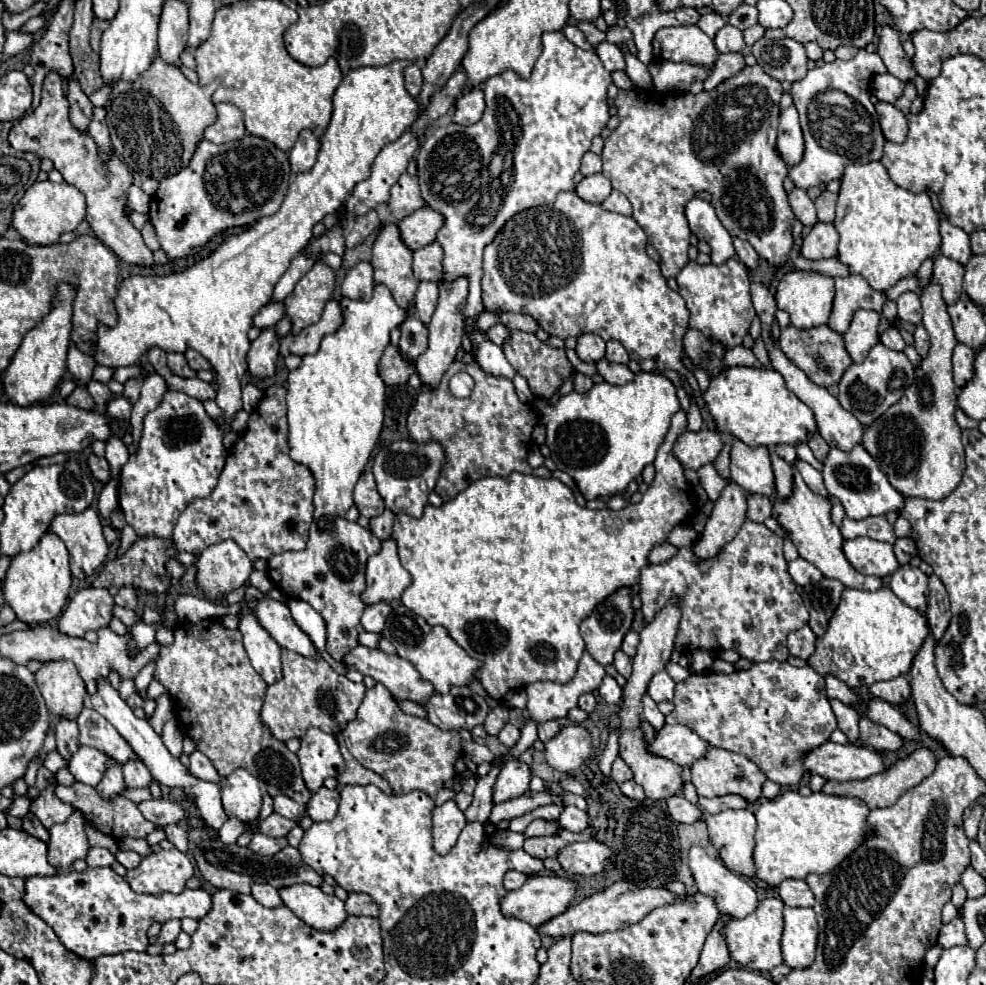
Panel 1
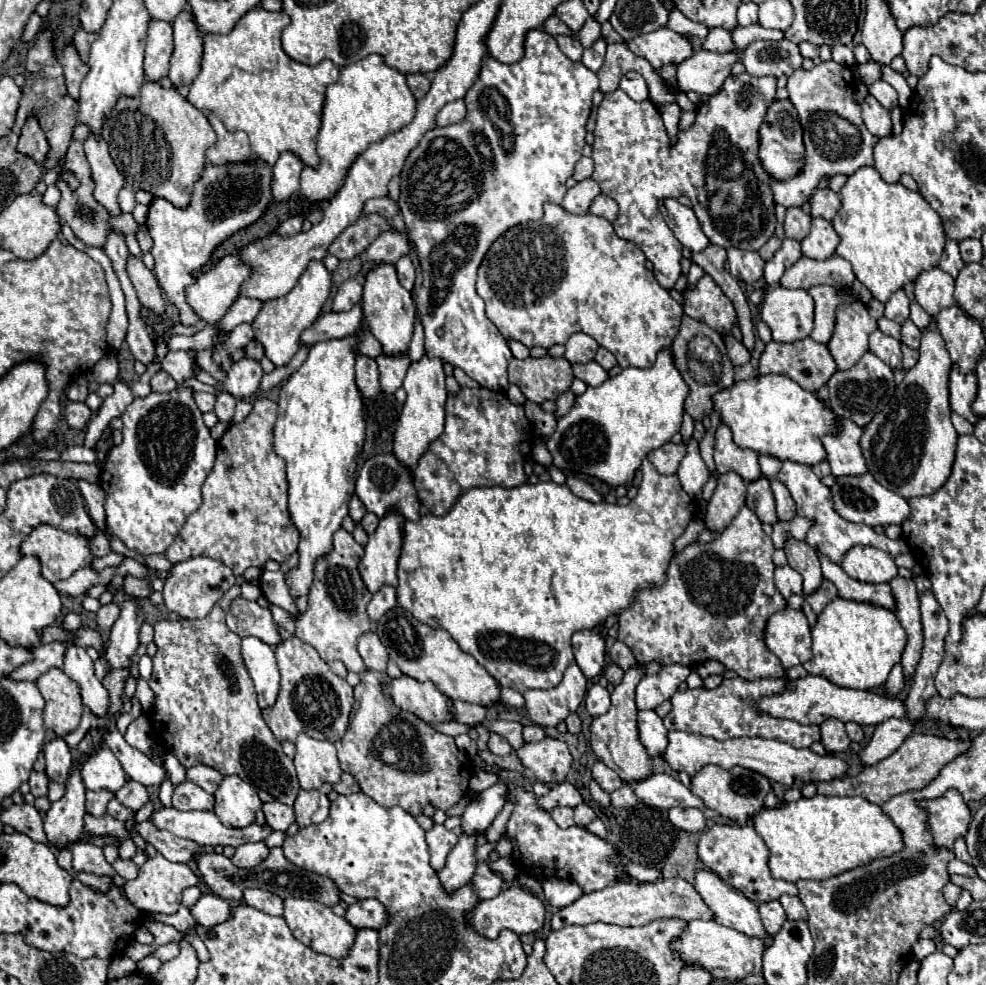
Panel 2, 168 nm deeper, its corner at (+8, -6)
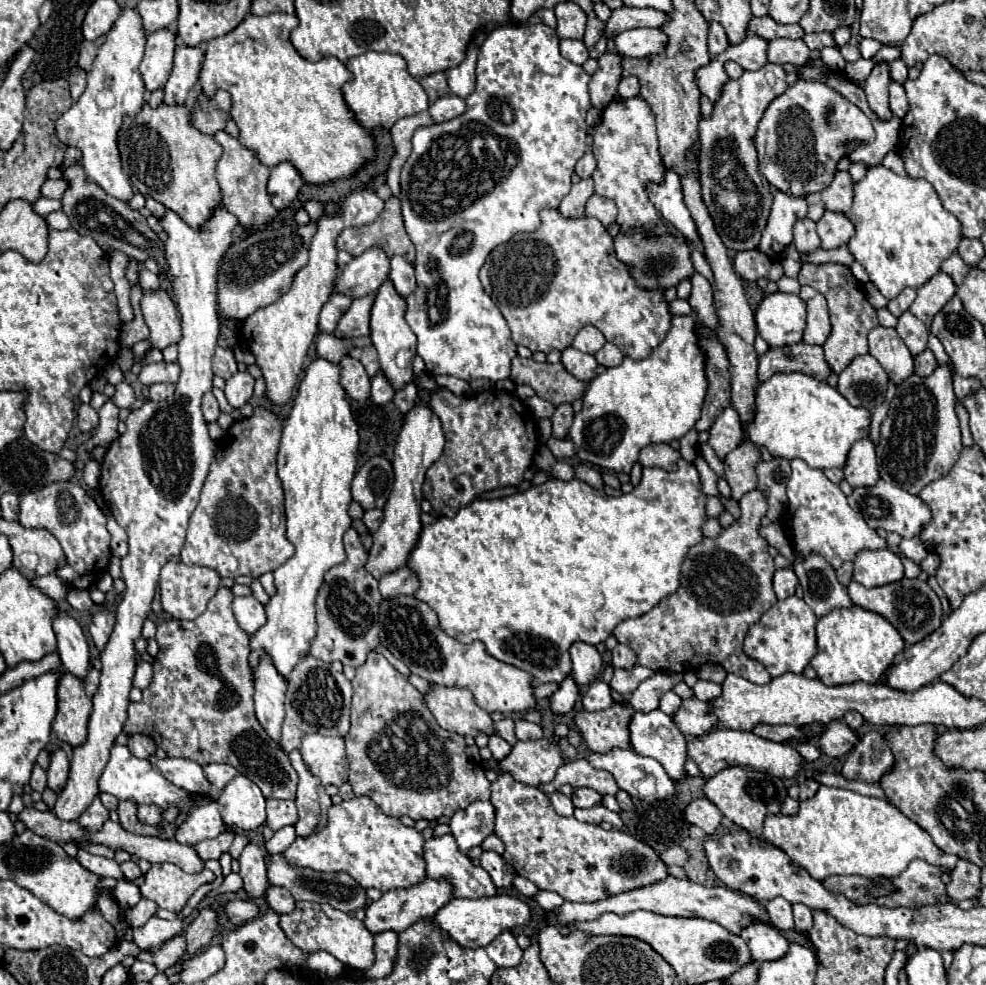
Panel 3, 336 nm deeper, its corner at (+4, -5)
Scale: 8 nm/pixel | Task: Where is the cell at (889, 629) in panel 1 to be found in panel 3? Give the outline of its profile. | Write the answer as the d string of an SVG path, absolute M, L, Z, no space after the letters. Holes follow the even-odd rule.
M853 605L851 609L833 609L831 613L827 613L825 617L821 617L817 621L817 655L811 659L811 667L817 671L817 677L829 685L829 687L837 687L837 685L847 685L847 683L855 683L857 679L861 679L863 683L877 683L883 673L891 667L893 657L897 653L901 653L905 647L899 631L881 615L861 609L857 605Z

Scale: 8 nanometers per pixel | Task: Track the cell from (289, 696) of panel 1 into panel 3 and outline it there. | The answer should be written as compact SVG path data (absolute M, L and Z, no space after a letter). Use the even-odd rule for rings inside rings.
M313 655L303 657L287 677L287 699L285 699L287 717L283 723L283 739L281 739L283 751L289 753L293 749L299 749L303 735L309 733L337 735L337 737L347 735L351 695L353 695L351 681L347 681L343 673L335 671L329 663L323 663Z

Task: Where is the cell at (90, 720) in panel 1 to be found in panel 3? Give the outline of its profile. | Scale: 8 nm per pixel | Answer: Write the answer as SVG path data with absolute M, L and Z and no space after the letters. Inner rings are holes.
M155 755L149 757L149 761L161 769L161 773L175 783L177 787L183 787L191 793L203 793L207 795L213 787L209 783L209 779L203 775L203 765L191 761L191 759L157 759Z

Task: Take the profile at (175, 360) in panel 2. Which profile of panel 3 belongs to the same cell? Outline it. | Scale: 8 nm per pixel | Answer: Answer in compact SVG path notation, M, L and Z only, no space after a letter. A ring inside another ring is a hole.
M149 363L139 373L139 381L143 385L155 385L155 383L177 383L179 379L179 365L177 363Z

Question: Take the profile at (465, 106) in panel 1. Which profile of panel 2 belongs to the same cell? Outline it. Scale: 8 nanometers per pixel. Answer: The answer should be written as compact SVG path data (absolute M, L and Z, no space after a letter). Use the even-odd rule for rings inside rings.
M455 100L449 102L441 108L441 112L437 114L437 126L449 126L449 124L459 124L467 114L465 102L463 100Z

